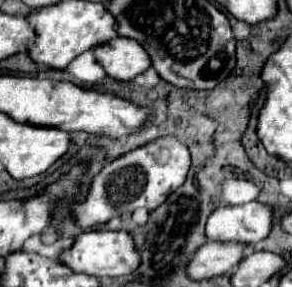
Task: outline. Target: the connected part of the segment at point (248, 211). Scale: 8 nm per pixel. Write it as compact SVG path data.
M261 202L223 206L207 218L205 236L215 242L239 242L251 246L269 234L271 216L271 208Z

